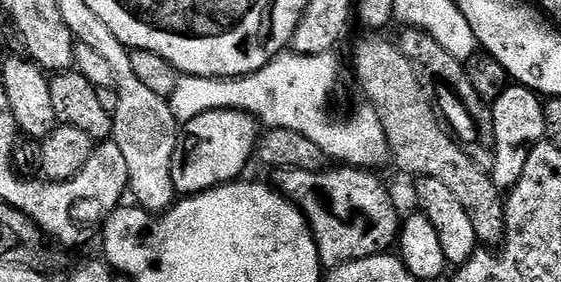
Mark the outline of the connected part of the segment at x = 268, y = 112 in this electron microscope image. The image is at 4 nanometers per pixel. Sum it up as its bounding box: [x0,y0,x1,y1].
[169,50,390,170]

